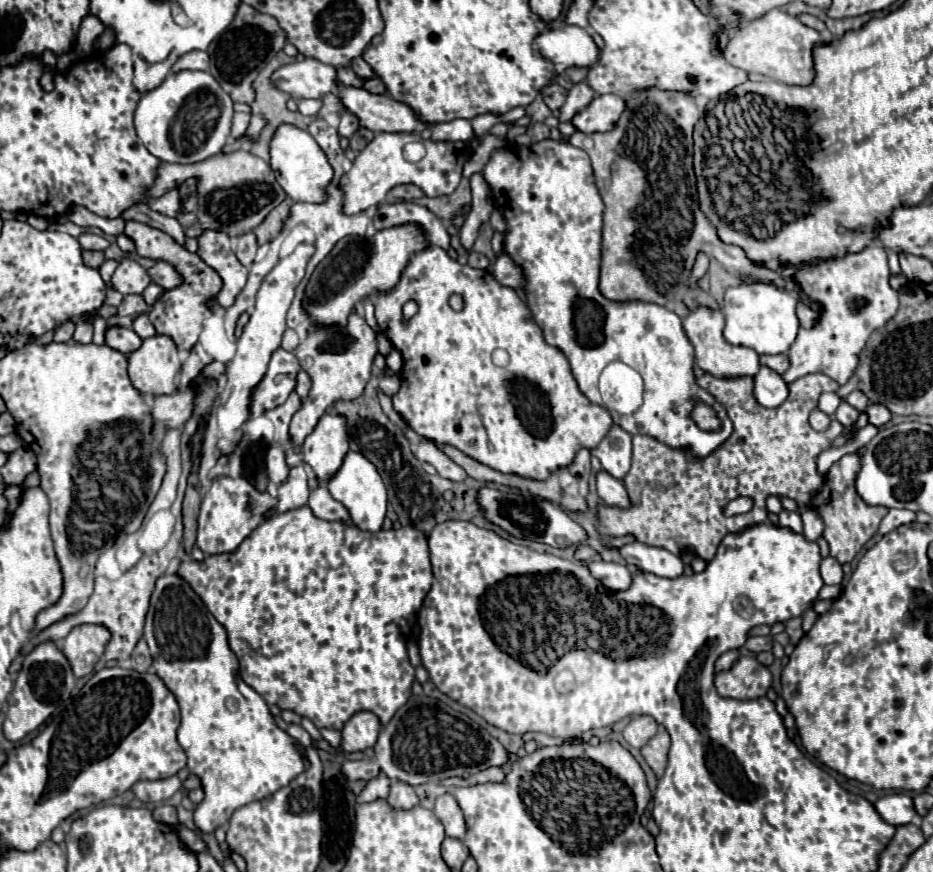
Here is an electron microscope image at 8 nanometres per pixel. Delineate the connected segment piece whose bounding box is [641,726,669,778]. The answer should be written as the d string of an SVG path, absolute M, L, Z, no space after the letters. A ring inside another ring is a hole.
M661 726L659 732L641 748L643 758L645 758L647 764L653 768L653 772L657 774L657 778L661 778L663 772L665 772L667 752L669 752L669 734L667 734L667 730Z

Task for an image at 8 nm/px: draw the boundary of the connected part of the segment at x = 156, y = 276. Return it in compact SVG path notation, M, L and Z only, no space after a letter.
M155 262L151 268L147 268L147 274L157 286L165 290L179 286L179 274L175 274L175 268L169 262Z

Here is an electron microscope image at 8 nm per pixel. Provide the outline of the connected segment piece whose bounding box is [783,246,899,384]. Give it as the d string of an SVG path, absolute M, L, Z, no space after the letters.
M867 246L859 254L819 260L801 266L795 280L811 302L819 304L821 315L811 330L799 330L797 340L787 352L791 366L783 374L783 380L795 382L801 376L823 372L835 382L845 384L853 376L871 332L885 326L899 308L897 290L893 290L887 280L887 250L883 246Z

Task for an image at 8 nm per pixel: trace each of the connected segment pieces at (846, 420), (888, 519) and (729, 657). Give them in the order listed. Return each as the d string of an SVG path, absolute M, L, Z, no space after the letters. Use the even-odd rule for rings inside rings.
M845 400L839 404L839 408L837 408L837 412L835 412L835 418L837 418L845 428L853 426L853 424L857 422L857 416L859 416L859 412L857 412L853 406L849 406Z
M891 508L889 514L881 520L879 534L885 536L887 532L899 528L901 524L911 524L913 520L915 520L915 512L911 512L911 510L897 510L897 508Z
M729 650L729 652L725 652L725 654L717 660L715 670L717 670L717 672L721 672L721 670L729 670L729 668L737 662L737 658L739 658L739 650Z

